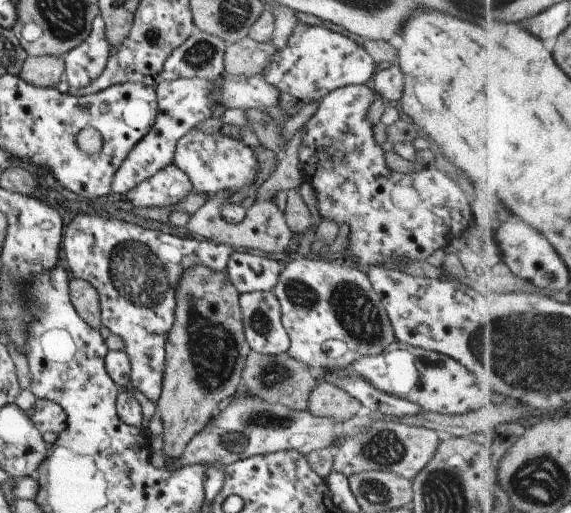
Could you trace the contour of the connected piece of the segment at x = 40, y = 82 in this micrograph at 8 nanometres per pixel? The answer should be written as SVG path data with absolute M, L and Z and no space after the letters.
M44 54L30 56L24 60L20 76L28 83L36 86L52 87L65 75L65 61L63 56Z

